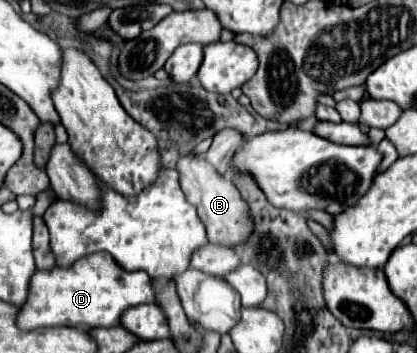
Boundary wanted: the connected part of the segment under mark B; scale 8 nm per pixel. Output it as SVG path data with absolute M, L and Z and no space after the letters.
M191 153L177 161L177 173L185 197L195 205L201 221L205 223L209 243L221 243L223 247L235 249L245 243L245 237L249 239L249 235L253 233L253 219L249 219L249 207L245 207L245 199L241 199L241 193L231 183L231 179L217 175L217 171L213 171L213 167L205 163L203 155L197 157Z

